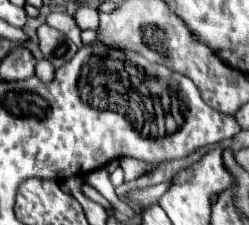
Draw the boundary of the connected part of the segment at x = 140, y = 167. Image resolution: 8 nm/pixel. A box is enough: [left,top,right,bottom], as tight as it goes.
[119,157,155,181]

